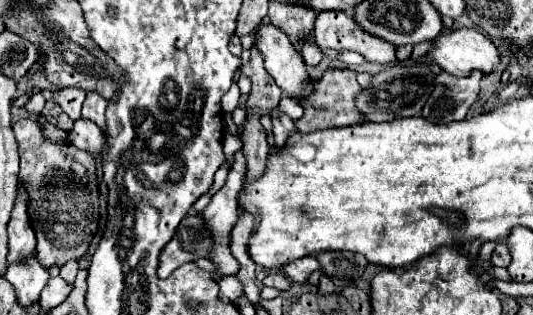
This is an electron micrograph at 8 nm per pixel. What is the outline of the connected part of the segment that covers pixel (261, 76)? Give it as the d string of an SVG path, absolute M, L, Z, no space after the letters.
M255 47L251 51L251 61L241 67L241 75L253 81L253 89L247 99L247 109L259 111L261 115L271 115L271 109L275 109L281 99L281 89L279 85L275 85L273 77L265 71L263 57Z

